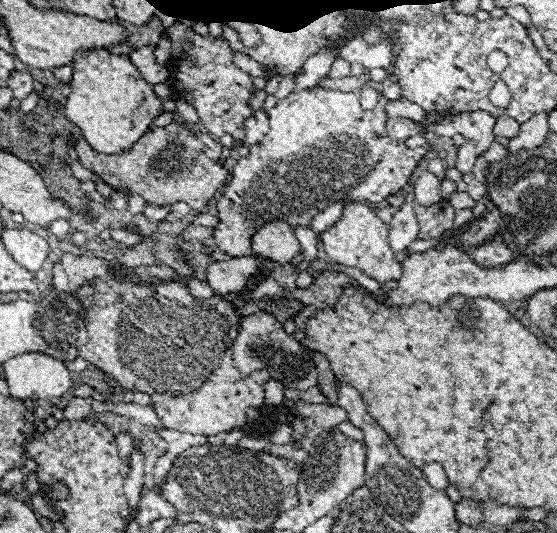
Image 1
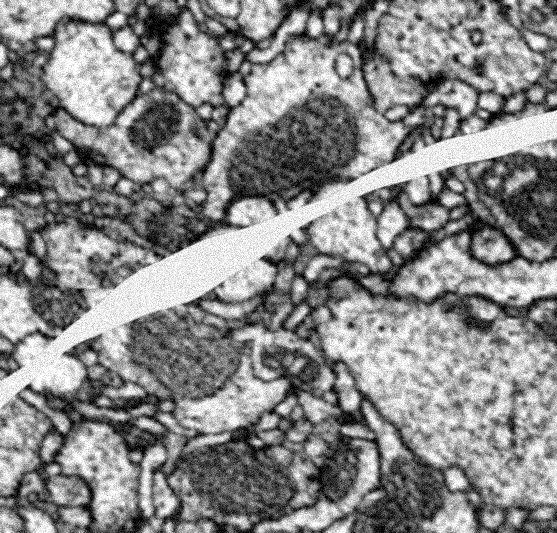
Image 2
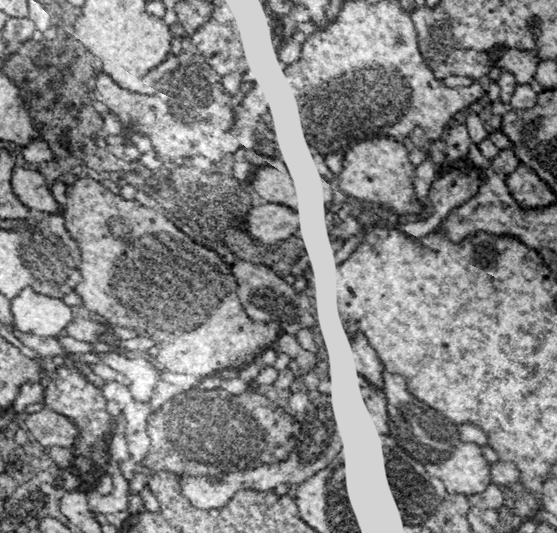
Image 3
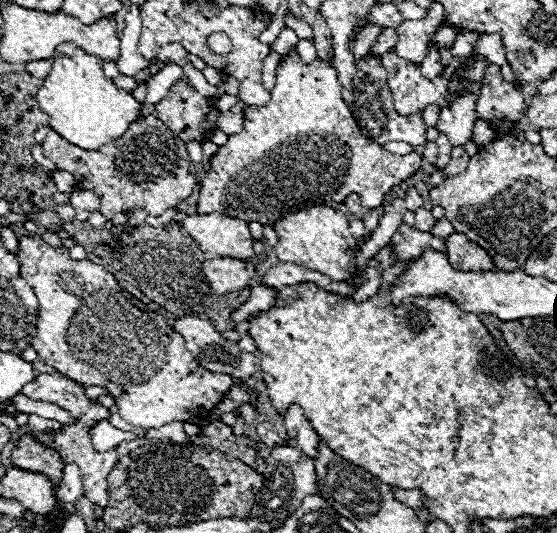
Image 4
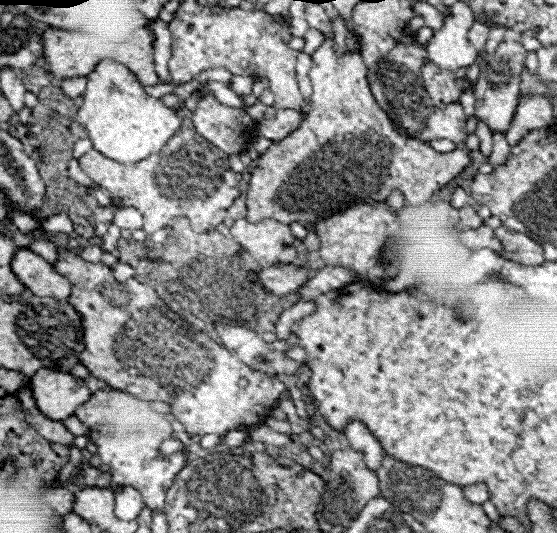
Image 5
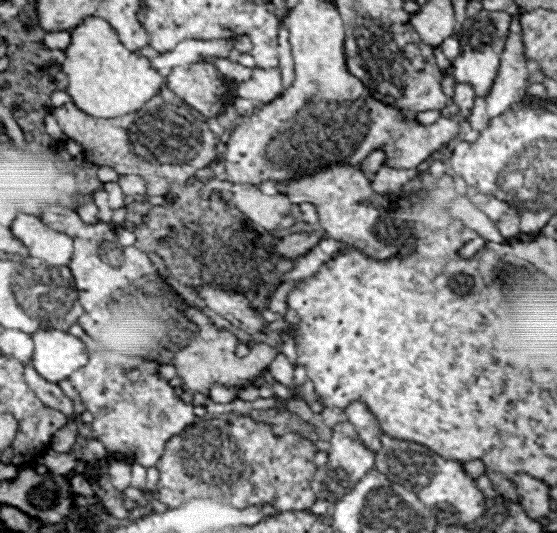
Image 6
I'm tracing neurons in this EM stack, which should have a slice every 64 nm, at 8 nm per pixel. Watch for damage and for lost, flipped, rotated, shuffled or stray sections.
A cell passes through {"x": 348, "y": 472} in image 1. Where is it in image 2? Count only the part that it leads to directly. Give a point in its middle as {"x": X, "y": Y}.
{"x": 351, "y": 467}

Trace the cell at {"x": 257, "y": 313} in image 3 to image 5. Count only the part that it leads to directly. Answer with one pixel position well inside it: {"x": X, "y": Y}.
{"x": 253, "y": 351}

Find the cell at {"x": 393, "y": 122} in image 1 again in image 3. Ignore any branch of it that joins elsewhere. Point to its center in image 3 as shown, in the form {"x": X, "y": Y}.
{"x": 436, "y": 45}

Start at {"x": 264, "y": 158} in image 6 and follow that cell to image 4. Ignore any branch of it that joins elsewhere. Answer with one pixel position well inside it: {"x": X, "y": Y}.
{"x": 302, "y": 150}

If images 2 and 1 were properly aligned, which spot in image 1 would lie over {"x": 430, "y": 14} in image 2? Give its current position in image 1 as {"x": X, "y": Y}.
{"x": 453, "y": 44}

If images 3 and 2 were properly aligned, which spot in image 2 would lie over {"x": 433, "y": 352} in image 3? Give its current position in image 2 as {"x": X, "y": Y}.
{"x": 418, "y": 402}

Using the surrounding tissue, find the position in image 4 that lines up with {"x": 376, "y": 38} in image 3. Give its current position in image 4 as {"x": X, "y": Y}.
{"x": 311, "y": 107}

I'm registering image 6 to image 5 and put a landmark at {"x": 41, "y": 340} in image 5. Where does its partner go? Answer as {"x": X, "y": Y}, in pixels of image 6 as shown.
{"x": 40, "y": 302}

